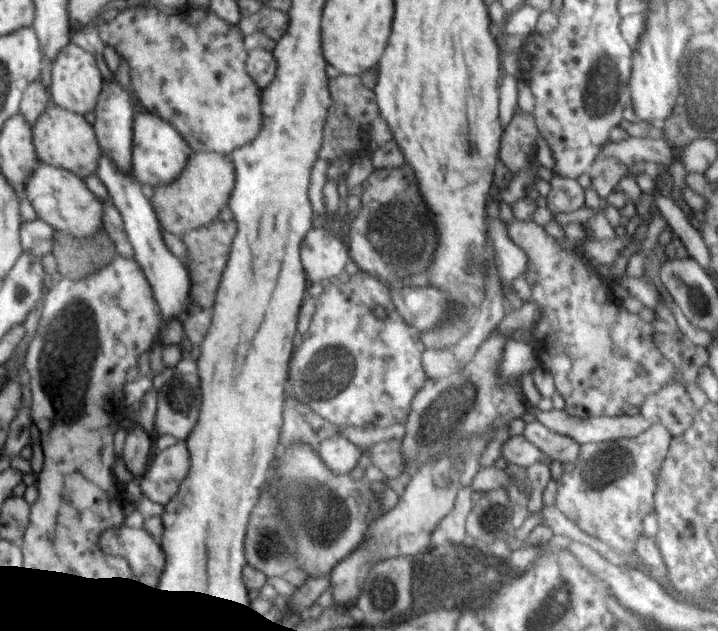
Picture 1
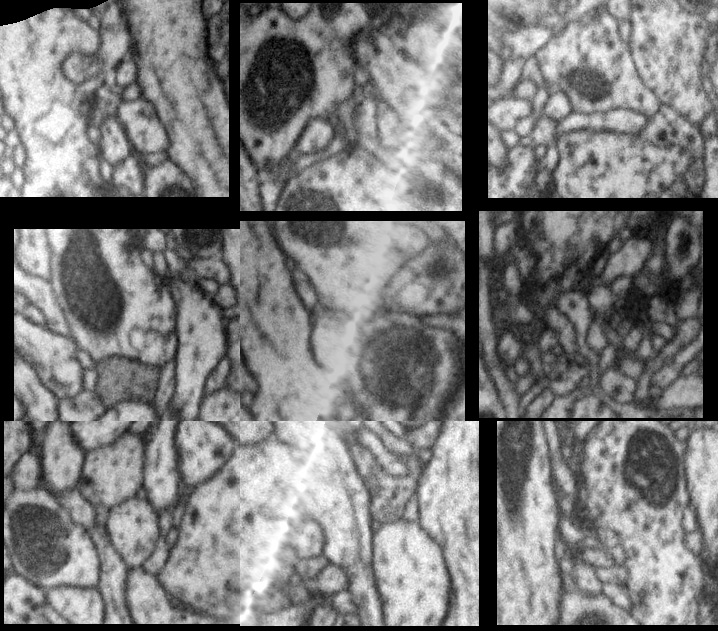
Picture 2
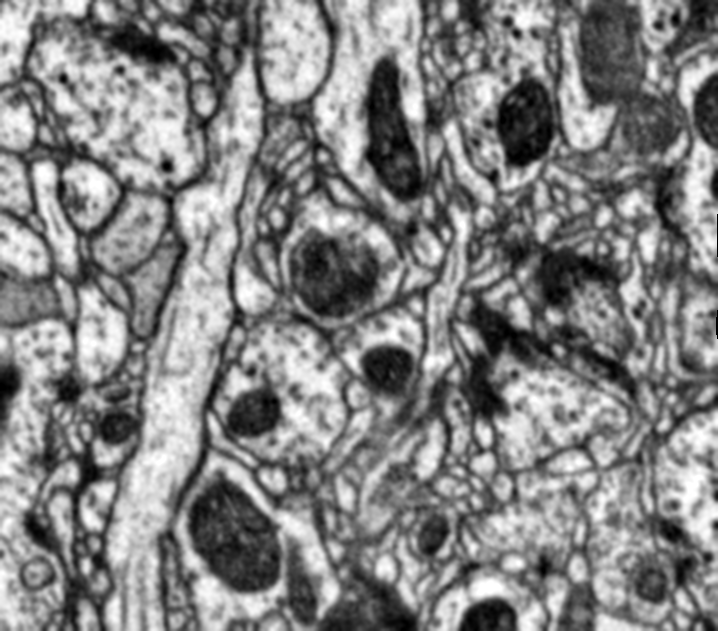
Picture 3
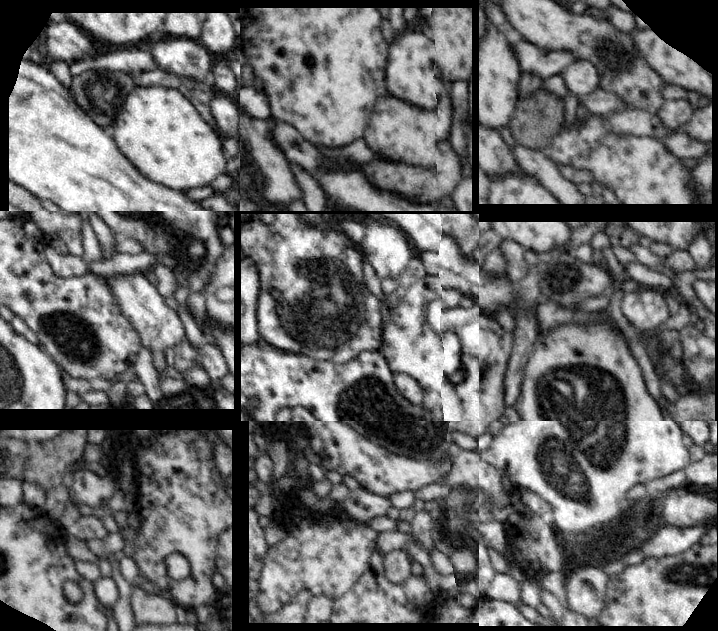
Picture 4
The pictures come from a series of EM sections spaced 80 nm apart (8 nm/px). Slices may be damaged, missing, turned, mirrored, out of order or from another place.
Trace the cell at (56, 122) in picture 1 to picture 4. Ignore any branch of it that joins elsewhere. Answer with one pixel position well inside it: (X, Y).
(454, 39)

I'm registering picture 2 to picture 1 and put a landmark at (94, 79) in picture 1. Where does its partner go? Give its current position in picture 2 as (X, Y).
(148, 533)

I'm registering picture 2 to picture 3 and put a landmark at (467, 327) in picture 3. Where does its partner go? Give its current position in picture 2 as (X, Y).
(529, 277)

